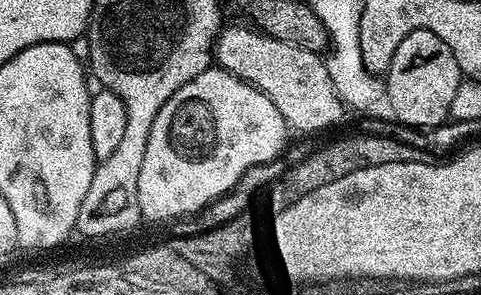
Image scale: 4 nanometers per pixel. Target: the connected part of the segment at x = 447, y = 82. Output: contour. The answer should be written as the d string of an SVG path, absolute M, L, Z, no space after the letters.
M418 29L402 37L402 45L394 49L394 57L386 72L387 79L386 99L388 95L395 121L413 129L433 129L449 118L450 101L454 101L454 93L458 93L462 76L450 45L446 45L438 33Z

